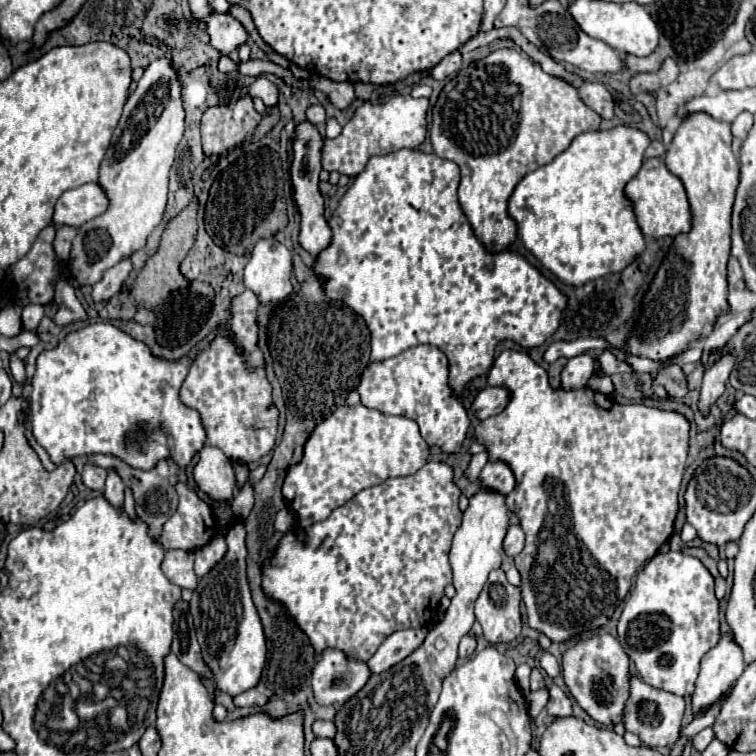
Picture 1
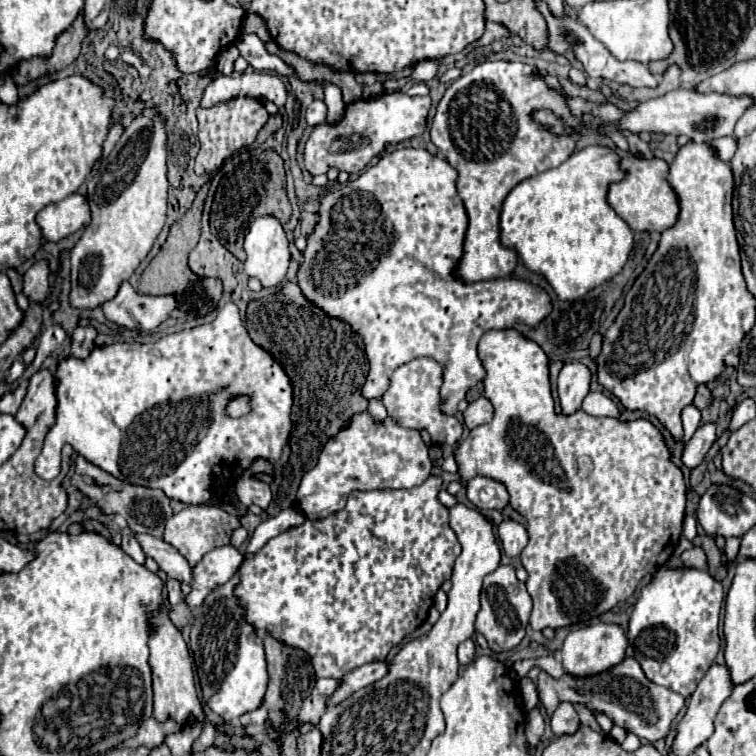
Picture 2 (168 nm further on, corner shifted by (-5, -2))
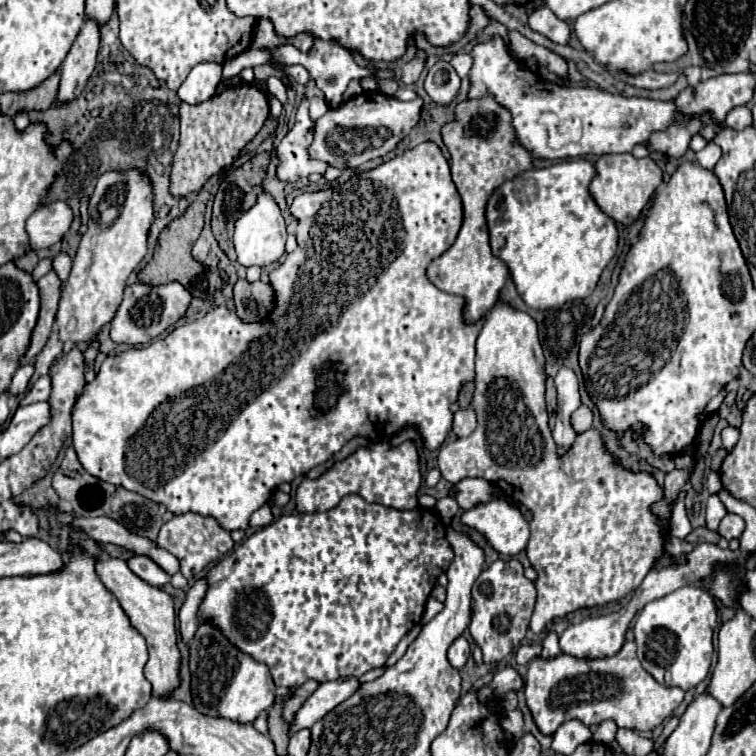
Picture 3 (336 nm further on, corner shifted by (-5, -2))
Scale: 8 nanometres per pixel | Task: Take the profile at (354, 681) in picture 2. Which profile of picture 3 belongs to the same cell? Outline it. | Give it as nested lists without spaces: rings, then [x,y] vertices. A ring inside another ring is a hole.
[[[356,677],[320,683],[318,689],[306,699],[306,703],[296,711],[294,721],[290,723],[290,733],[296,733],[300,729],[310,729],[328,711],[332,711],[342,701],[346,701],[358,689],[358,685],[360,683]]]

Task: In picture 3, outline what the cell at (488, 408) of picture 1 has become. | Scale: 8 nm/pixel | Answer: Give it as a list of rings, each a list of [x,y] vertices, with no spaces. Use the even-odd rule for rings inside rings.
[[[460,409],[454,413],[454,421],[452,421],[452,431],[458,437],[468,437],[476,427],[476,415],[474,409]]]

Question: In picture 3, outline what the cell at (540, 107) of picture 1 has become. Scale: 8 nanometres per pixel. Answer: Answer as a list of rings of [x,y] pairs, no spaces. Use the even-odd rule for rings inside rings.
[[[490,97],[478,101],[462,101],[456,107],[456,121],[442,129],[442,137],[452,155],[452,179],[462,197],[464,223],[454,245],[430,263],[428,277],[444,293],[464,297],[464,323],[472,325],[484,319],[484,315],[494,307],[498,293],[508,279],[506,265],[490,251],[486,231],[486,199],[494,187],[530,169],[532,157],[524,147],[516,143],[514,129],[510,125],[510,113]]]

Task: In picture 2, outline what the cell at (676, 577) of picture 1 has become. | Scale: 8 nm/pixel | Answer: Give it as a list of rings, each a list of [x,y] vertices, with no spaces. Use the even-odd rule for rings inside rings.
[[[660,567],[650,581],[642,587],[640,597],[634,605],[634,611],[628,621],[628,641],[634,649],[634,659],[640,663],[646,677],[662,685],[682,697],[690,697],[694,689],[698,687],[700,679],[708,671],[710,663],[714,663],[718,651],[720,651],[720,635],[718,635],[718,617],[720,607],[724,601],[724,589],[722,583],[716,581],[706,571],[700,571],[696,567]]]

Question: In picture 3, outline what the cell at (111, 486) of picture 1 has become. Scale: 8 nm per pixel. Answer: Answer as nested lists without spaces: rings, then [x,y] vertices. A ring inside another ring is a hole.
[[[134,555],[128,559],[128,567],[146,583],[154,585],[154,587],[164,587],[166,583],[170,583],[170,575],[166,571],[162,571],[150,557],[144,555]]]

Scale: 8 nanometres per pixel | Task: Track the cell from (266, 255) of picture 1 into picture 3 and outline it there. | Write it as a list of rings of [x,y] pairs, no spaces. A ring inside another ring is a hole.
[[[262,191],[256,203],[234,223],[234,249],[238,255],[238,263],[244,267],[250,265],[266,267],[284,255],[284,243],[286,243],[286,225],[282,211],[270,197],[270,193]]]

